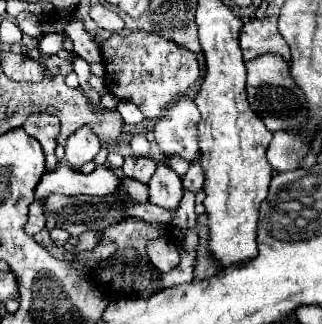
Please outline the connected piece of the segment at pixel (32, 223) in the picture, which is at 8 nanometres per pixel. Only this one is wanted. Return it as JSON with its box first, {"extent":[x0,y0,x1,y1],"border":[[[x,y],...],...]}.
{"extent":[24,202,44,236],"border":[[[34,202],[34,204],[30,206],[30,218],[28,218],[26,226],[24,226],[24,232],[26,232],[28,236],[34,236],[36,232],[40,232],[40,230],[44,228],[44,214],[40,214],[40,212],[42,212],[40,204]]]}

